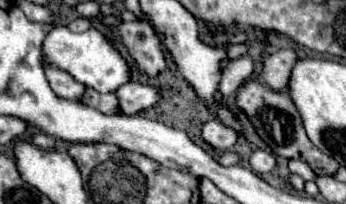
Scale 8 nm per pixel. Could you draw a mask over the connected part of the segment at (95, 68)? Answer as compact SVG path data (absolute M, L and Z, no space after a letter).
M53 26L43 42L43 58L61 70L67 70L77 82L97 92L115 92L131 78L131 68L115 48L113 40L97 28L89 28L87 32L71 32L67 26Z

